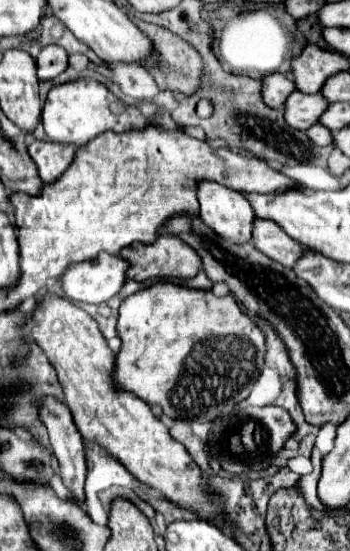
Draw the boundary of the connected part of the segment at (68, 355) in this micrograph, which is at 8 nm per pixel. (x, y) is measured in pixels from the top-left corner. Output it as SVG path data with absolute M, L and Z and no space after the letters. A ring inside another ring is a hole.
M46 297L42 307L34 313L34 319L36 329L32 337L56 367L66 405L72 411L82 437L98 443L136 479L162 491L170 501L190 507L200 515L216 515L216 511L208 507L208 499L212 497L204 485L200 469L184 445L170 437L168 429L152 413L148 403L134 393L116 387L112 379L116 359L100 333L98 323L84 309L58 297ZM200 485L204 485L204 489L200 489Z

